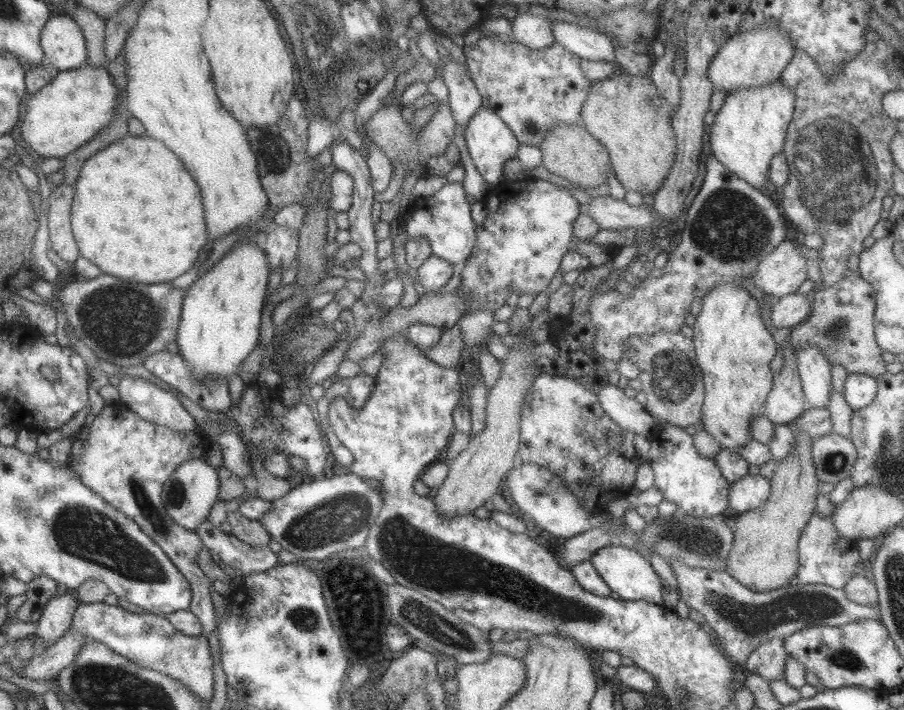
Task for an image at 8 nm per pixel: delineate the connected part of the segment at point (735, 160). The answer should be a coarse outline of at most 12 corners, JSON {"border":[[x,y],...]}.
{"border":[[780,78],[725,94],[710,154],[766,194],[793,93]]}

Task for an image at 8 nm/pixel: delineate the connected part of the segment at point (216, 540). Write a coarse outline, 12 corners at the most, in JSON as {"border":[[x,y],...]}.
{"border":[[207,520],[194,532],[245,575],[275,568],[268,546],[249,546]]}

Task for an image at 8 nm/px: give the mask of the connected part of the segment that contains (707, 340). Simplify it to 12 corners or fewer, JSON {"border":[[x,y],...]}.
{"border":[[745,288],[691,326],[698,428],[737,453],[773,384],[777,344]]}

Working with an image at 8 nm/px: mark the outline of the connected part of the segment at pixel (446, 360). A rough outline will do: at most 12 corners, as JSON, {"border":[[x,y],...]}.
{"border":[[459,325],[421,350],[441,368],[460,369],[466,352]]}

